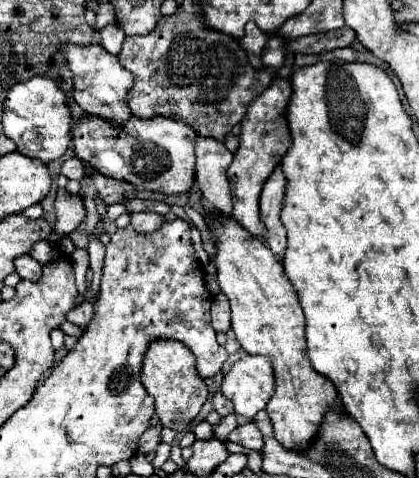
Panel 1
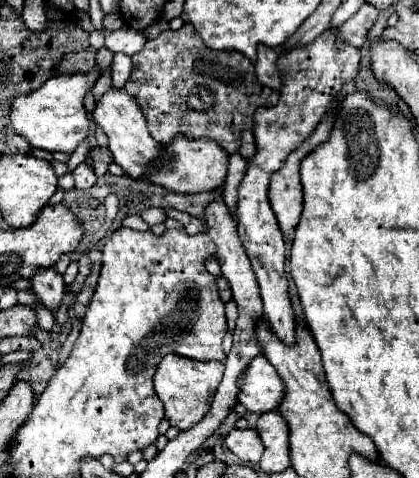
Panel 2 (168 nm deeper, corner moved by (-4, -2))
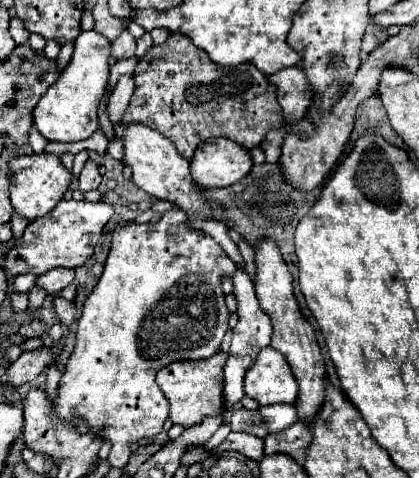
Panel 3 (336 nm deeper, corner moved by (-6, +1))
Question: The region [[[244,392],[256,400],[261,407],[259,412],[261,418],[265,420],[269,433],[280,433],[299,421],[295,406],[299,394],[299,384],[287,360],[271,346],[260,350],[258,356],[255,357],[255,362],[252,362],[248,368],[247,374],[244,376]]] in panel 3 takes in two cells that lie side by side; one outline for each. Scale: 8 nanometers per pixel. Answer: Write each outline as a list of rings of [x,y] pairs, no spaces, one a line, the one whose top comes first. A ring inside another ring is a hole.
[[[267,346],[260,350],[244,376],[244,392],[259,406],[295,403],[299,384],[283,355]]]
[[[295,403],[261,406],[259,412],[269,433],[280,433],[299,421]]]

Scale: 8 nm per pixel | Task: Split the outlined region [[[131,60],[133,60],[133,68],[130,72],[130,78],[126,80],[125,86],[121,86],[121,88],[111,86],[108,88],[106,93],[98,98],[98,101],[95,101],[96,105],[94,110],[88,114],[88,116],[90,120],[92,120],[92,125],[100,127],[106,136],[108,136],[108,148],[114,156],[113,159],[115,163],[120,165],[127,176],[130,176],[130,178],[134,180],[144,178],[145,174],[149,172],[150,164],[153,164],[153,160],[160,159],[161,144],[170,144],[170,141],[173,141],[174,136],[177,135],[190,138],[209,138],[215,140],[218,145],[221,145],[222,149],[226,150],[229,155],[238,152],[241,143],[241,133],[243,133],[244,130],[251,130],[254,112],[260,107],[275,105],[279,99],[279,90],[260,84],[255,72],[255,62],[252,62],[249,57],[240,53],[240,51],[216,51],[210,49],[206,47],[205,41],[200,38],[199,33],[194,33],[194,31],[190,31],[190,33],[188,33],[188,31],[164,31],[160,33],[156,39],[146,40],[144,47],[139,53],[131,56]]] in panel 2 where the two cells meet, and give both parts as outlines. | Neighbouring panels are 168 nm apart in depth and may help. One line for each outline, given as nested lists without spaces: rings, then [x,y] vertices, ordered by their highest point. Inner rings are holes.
[[[164,31],[156,39],[146,40],[139,53],[131,56],[133,68],[125,88],[136,97],[144,112],[150,136],[159,144],[170,144],[174,136],[205,137],[215,140],[229,155],[238,152],[241,133],[251,130],[254,112],[260,107],[273,106],[279,99],[279,90],[263,86],[255,72],[255,62],[240,51],[216,51],[206,47],[199,33],[194,31]]]
[[[111,86],[102,97],[95,101],[92,113],[88,114],[92,125],[97,125],[108,136],[108,148],[114,156],[116,164],[120,165],[131,179],[141,180],[149,172],[153,160],[160,159],[161,144],[150,136],[144,112],[139,109],[136,97],[130,96],[125,86]]]

